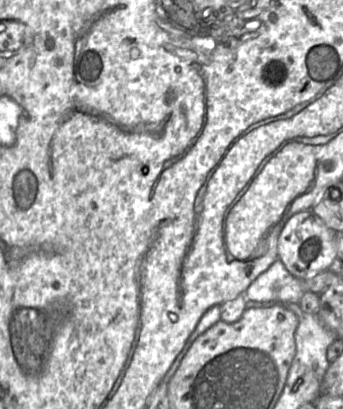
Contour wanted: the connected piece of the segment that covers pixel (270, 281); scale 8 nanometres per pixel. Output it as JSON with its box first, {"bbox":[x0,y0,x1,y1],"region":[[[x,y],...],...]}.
{"bbox":[244,259,305,303],"region":[[[277,259],[251,283],[244,296],[247,300],[257,302],[299,303],[305,292],[303,280],[291,275]]]}

